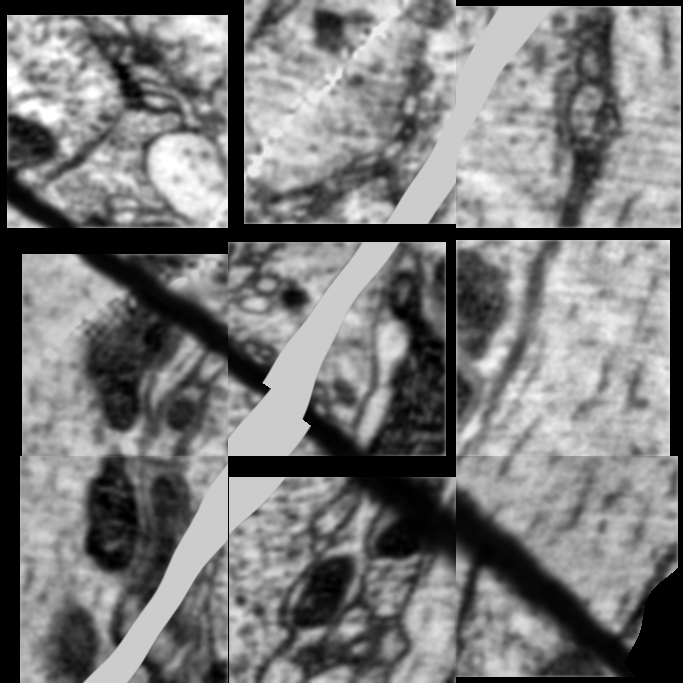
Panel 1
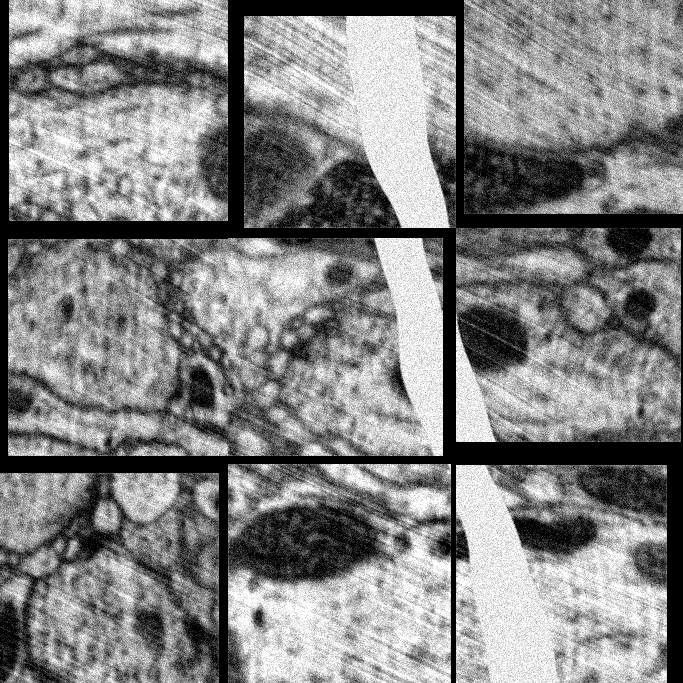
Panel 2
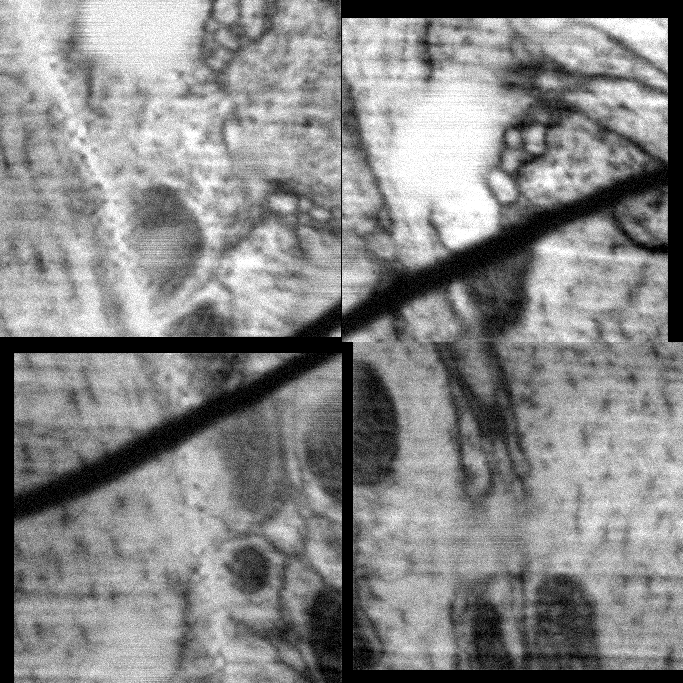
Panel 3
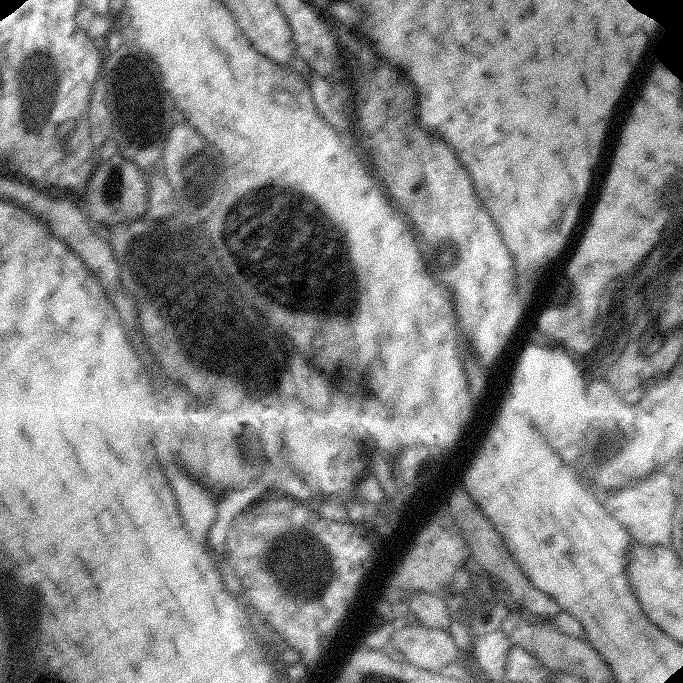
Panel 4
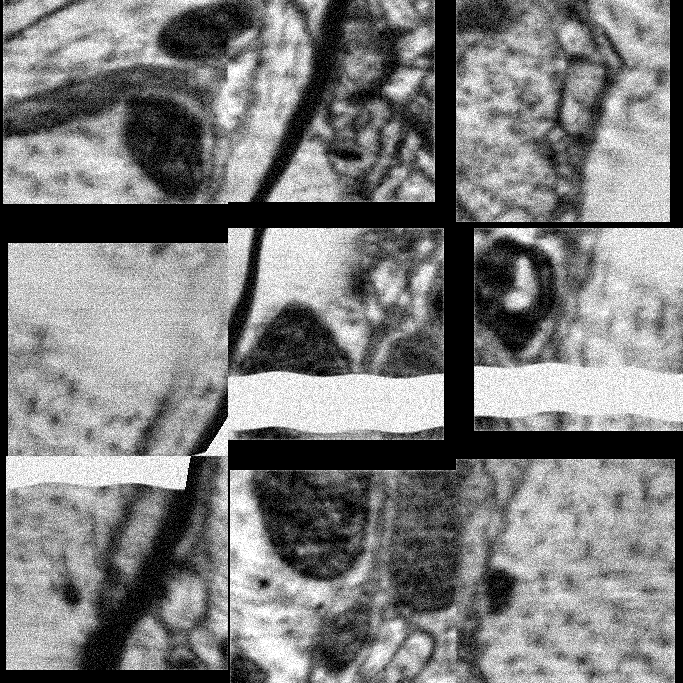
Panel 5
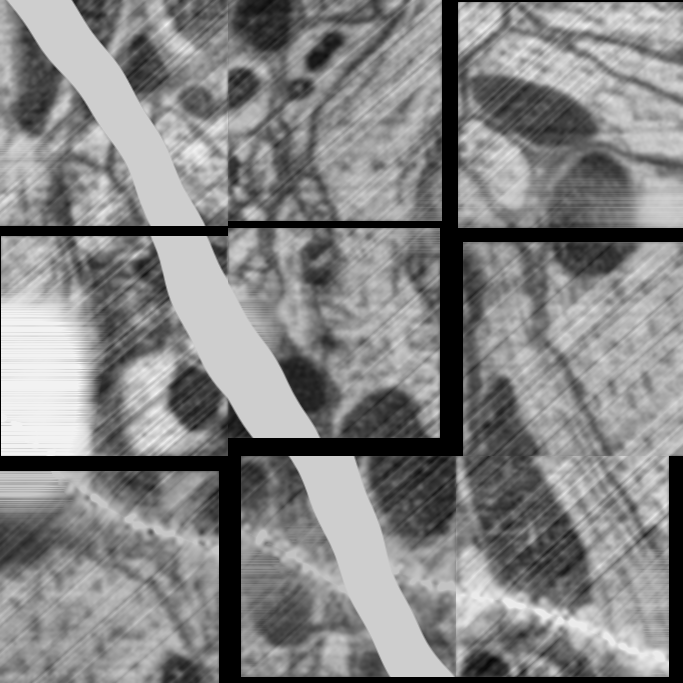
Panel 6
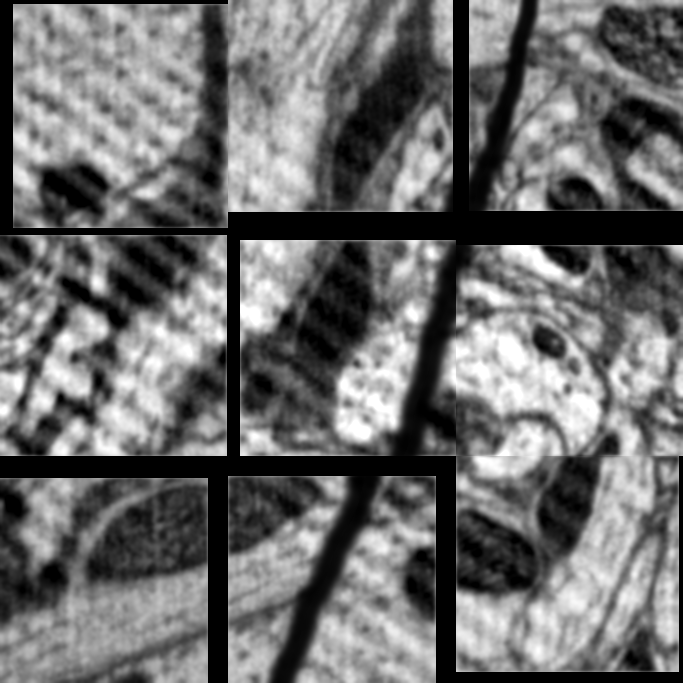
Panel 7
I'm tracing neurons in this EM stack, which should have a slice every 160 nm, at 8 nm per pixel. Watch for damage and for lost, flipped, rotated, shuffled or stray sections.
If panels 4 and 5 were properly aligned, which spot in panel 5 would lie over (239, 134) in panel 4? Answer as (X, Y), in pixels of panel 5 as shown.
(287, 644)

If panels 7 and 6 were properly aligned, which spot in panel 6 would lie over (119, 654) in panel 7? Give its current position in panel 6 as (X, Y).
(647, 557)

